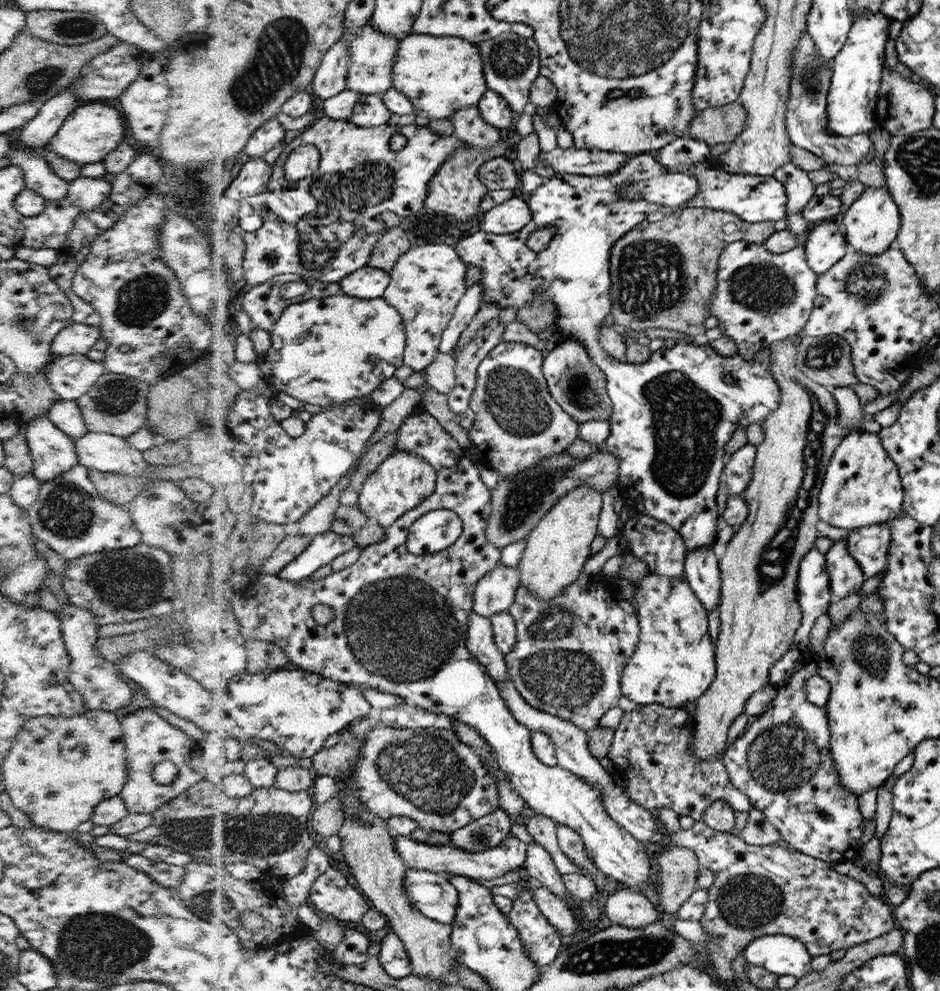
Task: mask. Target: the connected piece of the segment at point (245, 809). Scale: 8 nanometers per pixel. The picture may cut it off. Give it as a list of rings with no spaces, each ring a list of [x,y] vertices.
[[[215,782],[207,785],[194,785],[181,792],[176,798],[153,812],[152,822],[140,832],[128,836],[133,841],[169,846],[176,852],[186,853],[193,858],[193,866],[211,885],[225,865],[249,862],[261,868],[266,876],[290,880],[300,876],[309,865],[312,849],[320,840],[313,836],[310,814],[316,806],[311,790],[290,792],[283,788],[256,788],[246,798],[234,798]]]

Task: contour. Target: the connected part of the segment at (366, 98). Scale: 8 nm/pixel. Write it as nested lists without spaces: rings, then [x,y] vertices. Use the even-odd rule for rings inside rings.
[[[383,94],[361,95],[361,100],[350,120],[358,126],[374,128],[390,124],[394,115],[394,111],[386,104]]]

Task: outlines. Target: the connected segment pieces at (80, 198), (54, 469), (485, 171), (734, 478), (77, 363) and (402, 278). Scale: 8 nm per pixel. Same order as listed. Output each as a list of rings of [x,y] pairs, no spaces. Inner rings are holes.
[[[80,175],[68,182],[67,197],[78,211],[84,213],[98,208],[108,198],[110,191],[110,177],[102,179]]]
[[[44,415],[24,425],[27,445],[33,458],[33,475],[44,484],[79,463],[72,437]]]
[[[496,157],[486,161],[481,168],[480,180],[493,190],[516,190],[520,175],[516,173],[510,161],[502,157]]]
[[[746,443],[743,447],[731,454],[725,466],[726,489],[728,495],[742,496],[744,490],[753,478],[753,466],[757,446]]]
[[[86,354],[53,357],[45,370],[51,389],[61,400],[77,400],[106,373],[103,361],[92,361]]]
[[[427,244],[410,249],[395,266],[393,282],[384,297],[405,318],[409,338],[405,364],[415,372],[423,372],[433,365],[440,354],[442,336],[462,302],[462,294],[466,292],[466,265],[457,247]]]

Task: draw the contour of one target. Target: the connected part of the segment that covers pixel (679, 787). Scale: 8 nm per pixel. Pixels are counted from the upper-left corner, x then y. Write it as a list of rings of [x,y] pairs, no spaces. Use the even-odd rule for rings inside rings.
[[[660,704],[638,705],[631,712],[626,711],[614,731],[608,754],[608,759],[614,764],[613,776],[628,780],[627,794],[646,810],[664,807],[680,816],[702,821],[714,802],[723,800],[735,812],[750,812],[753,805],[748,795],[733,785],[721,756],[714,760],[694,760],[690,754],[694,735],[689,728],[688,715],[684,707]]]

